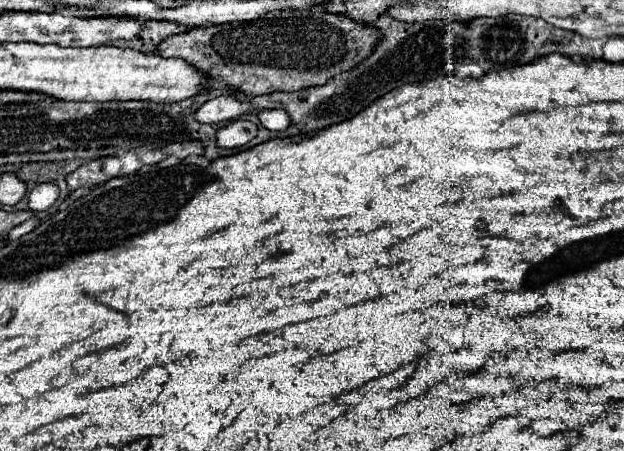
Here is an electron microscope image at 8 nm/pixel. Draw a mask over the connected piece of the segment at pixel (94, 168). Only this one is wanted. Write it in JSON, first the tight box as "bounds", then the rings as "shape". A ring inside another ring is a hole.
{"bounds":[66,158,108,192],"shape":[[[98,158],[98,160],[92,160],[88,164],[82,164],[76,172],[68,174],[66,176],[68,190],[74,192],[78,188],[90,188],[90,186],[96,186],[96,184],[106,182],[108,176],[102,172],[102,164],[104,164],[104,160]]]}

